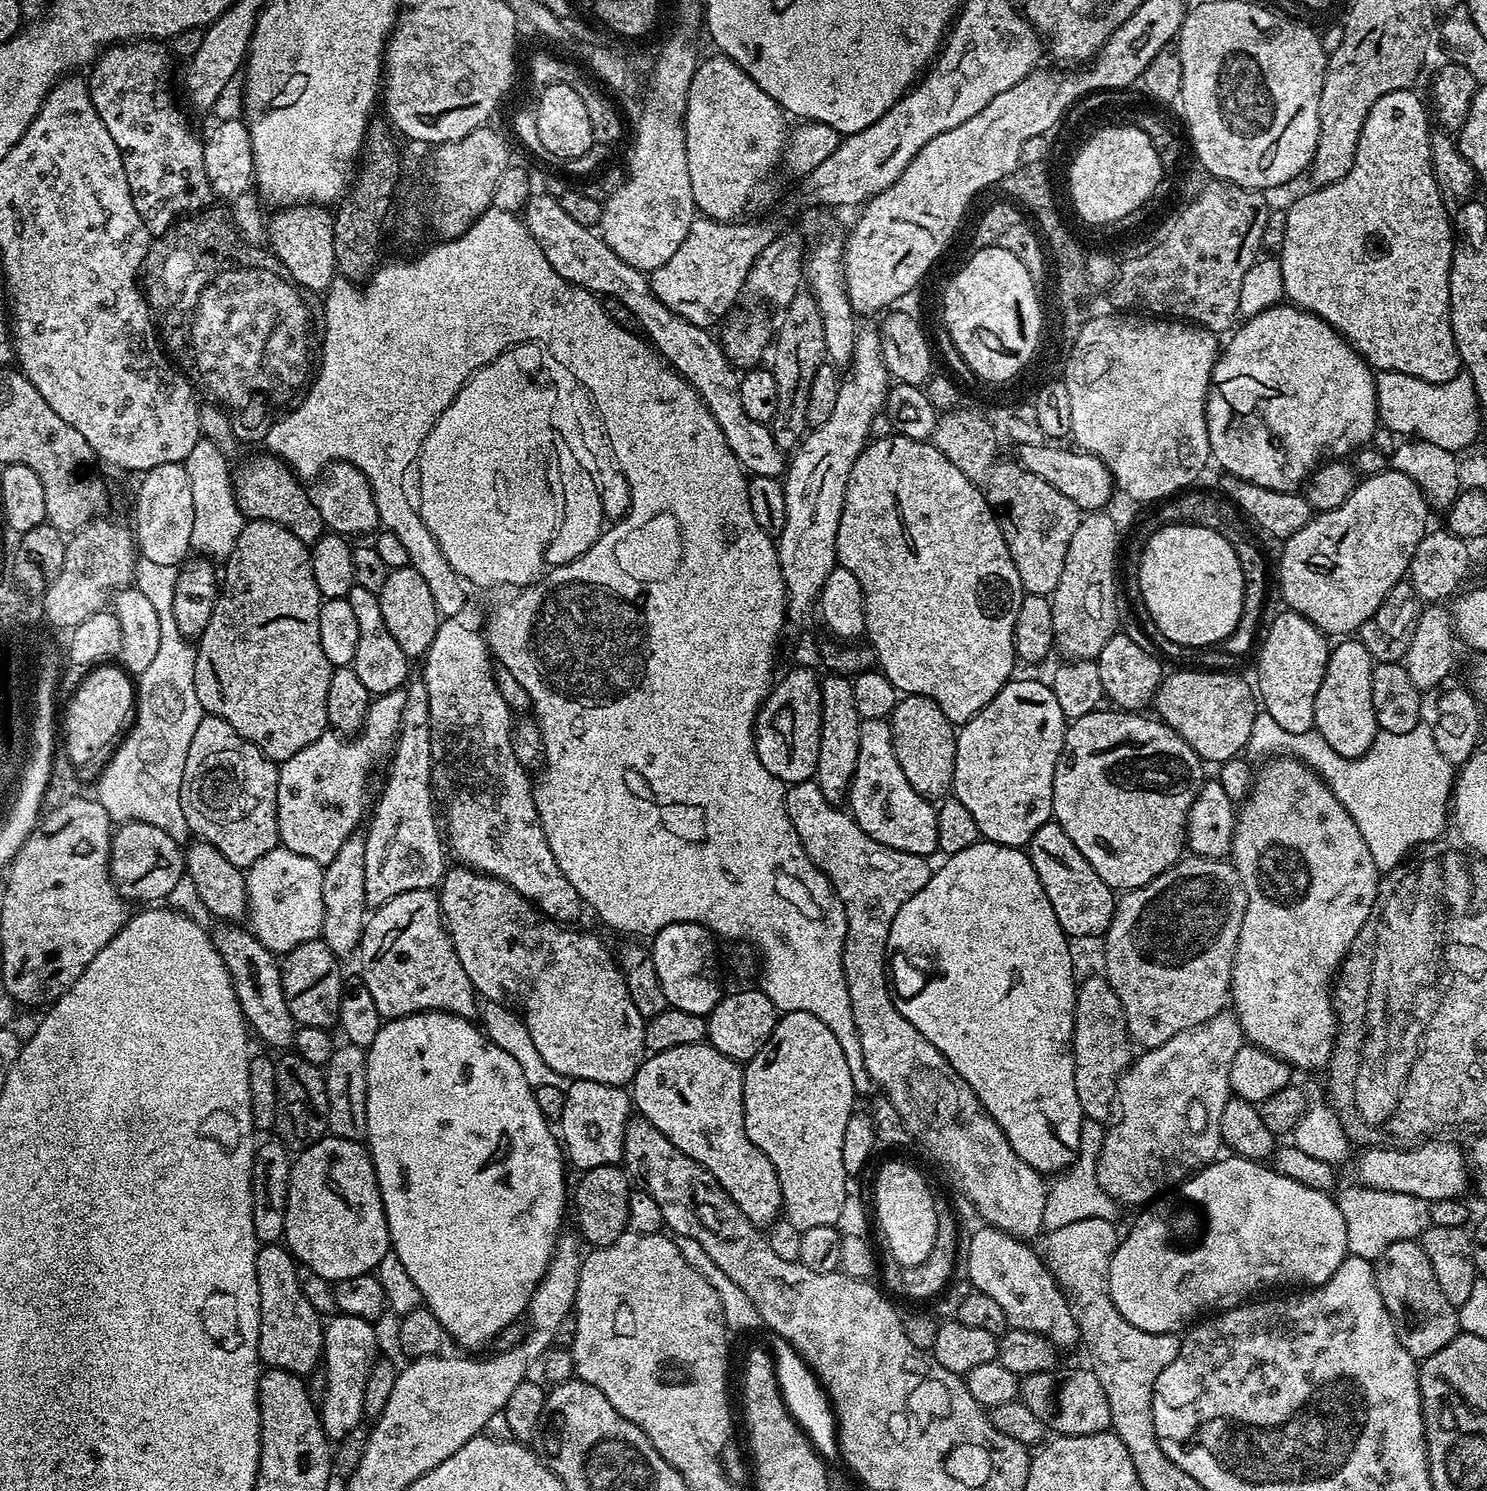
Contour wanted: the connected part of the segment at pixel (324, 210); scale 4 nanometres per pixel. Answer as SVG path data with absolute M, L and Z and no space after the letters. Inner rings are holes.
M315 204L284 206L267 222L266 229L272 233L272 252L288 271L297 286L317 294L328 291L332 279L338 275L334 258L333 213L327 207Z

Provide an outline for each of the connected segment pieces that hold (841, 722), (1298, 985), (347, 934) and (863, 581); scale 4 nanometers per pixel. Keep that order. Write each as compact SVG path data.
M828 674L828 677L823 677L820 680L820 705L822 726L814 779L824 797L836 806L847 797L848 787L854 776L854 766L858 764L858 730L861 719L858 706L854 706L851 679L839 674Z
M1272 758L1267 761L1264 769L1255 773L1251 788L1247 796L1239 805L1236 814L1236 829L1232 839L1232 851L1230 862L1235 866L1238 878L1246 890L1246 914L1242 918L1242 930L1236 947L1236 957L1232 963L1232 991L1230 1004L1234 1009L1240 1029L1244 1031L1245 1041L1255 1044L1257 1048L1274 1054L1282 1062L1286 1062L1289 1068L1304 1072L1316 1072L1327 1069L1332 1051L1336 1045L1336 1010L1332 1006L1332 993L1334 981L1340 971L1340 964L1344 955L1350 950L1358 930L1370 918L1372 907L1376 901L1376 895L1380 889L1381 872L1374 866L1374 858L1370 858L1370 850L1346 806L1334 798L1334 794L1328 788L1328 783L1320 777L1312 768L1307 768L1301 760L1291 758Z
M353 834L342 842L342 850L334 854L334 862L323 865L322 878L322 930L320 936L330 946L337 958L345 958L357 951L360 936L364 932L366 913L369 911L366 902L366 846L364 836Z
M893 434L864 445L854 462L854 470L850 470L850 482L846 486L846 502L842 506L842 518L838 522L836 562L839 567L850 570L850 574L858 578L858 586L862 586L866 640L874 653L879 671L890 678L897 693L930 698L938 702L938 706L942 706L942 714L950 718L953 726L963 726L996 697L998 690L1005 688L1009 680L1013 679L1015 672L1012 671L1016 668L1016 656L1018 657L1014 622L1018 622L1018 606L1022 606L1026 595L1024 587L1018 578L1014 558L1010 558L1010 550L1004 541L1000 524L996 521L996 513L988 504L987 495L970 478L966 478L945 454L940 453L932 442Z

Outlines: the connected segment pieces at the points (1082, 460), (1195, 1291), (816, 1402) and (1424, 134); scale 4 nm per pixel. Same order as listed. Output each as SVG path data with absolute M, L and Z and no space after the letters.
M1048 442L1021 443L1018 448L1019 463L1023 464L1026 470L1030 470L1030 474L1038 474L1042 482L1050 482L1054 490L1062 490L1062 494L1066 494L1066 498L1070 498L1070 502L1074 502L1085 513L1101 511L1105 507L1104 503L1111 498L1112 492L1114 493L1110 470L1097 456L1091 456L1083 450L1073 450L1071 447L1060 447L1064 446L1053 446Z
M1235 1154L1229 1155L1229 1157L1229 1160L1217 1159L1208 1167L1200 1169L1191 1178L1183 1181L1178 1188L1181 1196L1179 1202L1162 1203L1160 1200L1143 1209L1141 1211L1143 1213L1135 1220L1128 1234L1126 1232L1121 1239L1120 1245L1123 1248L1128 1246L1128 1254L1130 1254L1128 1256L1130 1262L1126 1264L1126 1276L1130 1276L1130 1298L1126 1300L1126 1312L1121 1312L1121 1314L1132 1326L1146 1330L1147 1333L1175 1332L1178 1334L1187 1329L1201 1314L1235 1308L1237 1304L1247 1301L1252 1295L1261 1293L1258 1292L1260 1290L1282 1284L1300 1284L1296 1286L1325 1284L1330 1278L1330 1274L1334 1274L1334 1270L1338 1270L1338 1266L1342 1266L1344 1257L1349 1255L1346 1221L1337 1201L1329 1193L1310 1190L1306 1186L1302 1186L1302 1182L1298 1182L1294 1178L1286 1178L1281 1172L1277 1172L1275 1167L1265 1166L1254 1160L1246 1160Z
M773 1335L772 1357L776 1364L776 1377L779 1380L780 1392L796 1423L807 1434L812 1447L828 1462L839 1459L839 1437L835 1412L827 1392L821 1387L815 1373L807 1365L807 1361L796 1351L788 1340Z
M1403 88L1398 90L1394 94L1386 94L1382 98L1378 98L1378 102L1374 102L1374 106L1370 110L1370 114L1366 114L1366 126L1362 126L1362 134L1358 138L1358 150L1356 151L1356 157L1354 158L1354 166L1350 166L1350 174L1346 174L1346 178L1342 178L1338 182L1333 184L1326 184L1323 186L1313 187L1313 192L1308 192L1305 196L1300 196L1293 202L1292 208L1287 209L1288 217L1286 218L1286 232L1285 241L1282 242L1282 246L1278 253L1278 259L1280 261L1280 269L1282 270L1282 282L1284 283L1285 297L1295 307L1305 308L1308 312L1312 312L1318 318L1322 318L1331 328L1336 328L1340 331L1341 336L1368 361L1369 365L1373 369L1382 372L1401 372L1402 374L1410 374L1414 378L1422 378L1426 382L1431 384L1441 384L1442 382L1450 382L1455 380L1457 376L1461 375L1462 369L1460 367L1460 359L1458 358L1458 350L1454 346L1454 334L1452 333L1452 327L1450 326L1450 262L1452 261L1452 241L1454 239L1454 229L1450 223L1450 217L1448 209L1444 206L1444 199L1440 197L1440 188L1436 184L1436 179L1432 173L1431 162L1431 138L1430 127L1428 128L1428 120L1430 124L1430 112L1424 104L1420 101L1420 96L1416 93L1416 90L1409 90Z

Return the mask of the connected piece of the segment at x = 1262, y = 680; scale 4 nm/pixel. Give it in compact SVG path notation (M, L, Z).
M1291 610L1283 611L1269 624L1267 621L1266 631L1259 641L1258 651L1255 653L1254 688L1262 711L1270 714L1270 718L1274 718L1274 722L1278 722L1282 730L1290 734L1306 734L1316 726L1314 698L1318 698L1318 686L1322 686L1322 678L1326 674L1330 640L1318 626L1314 626L1314 622L1310 622L1302 614Z

